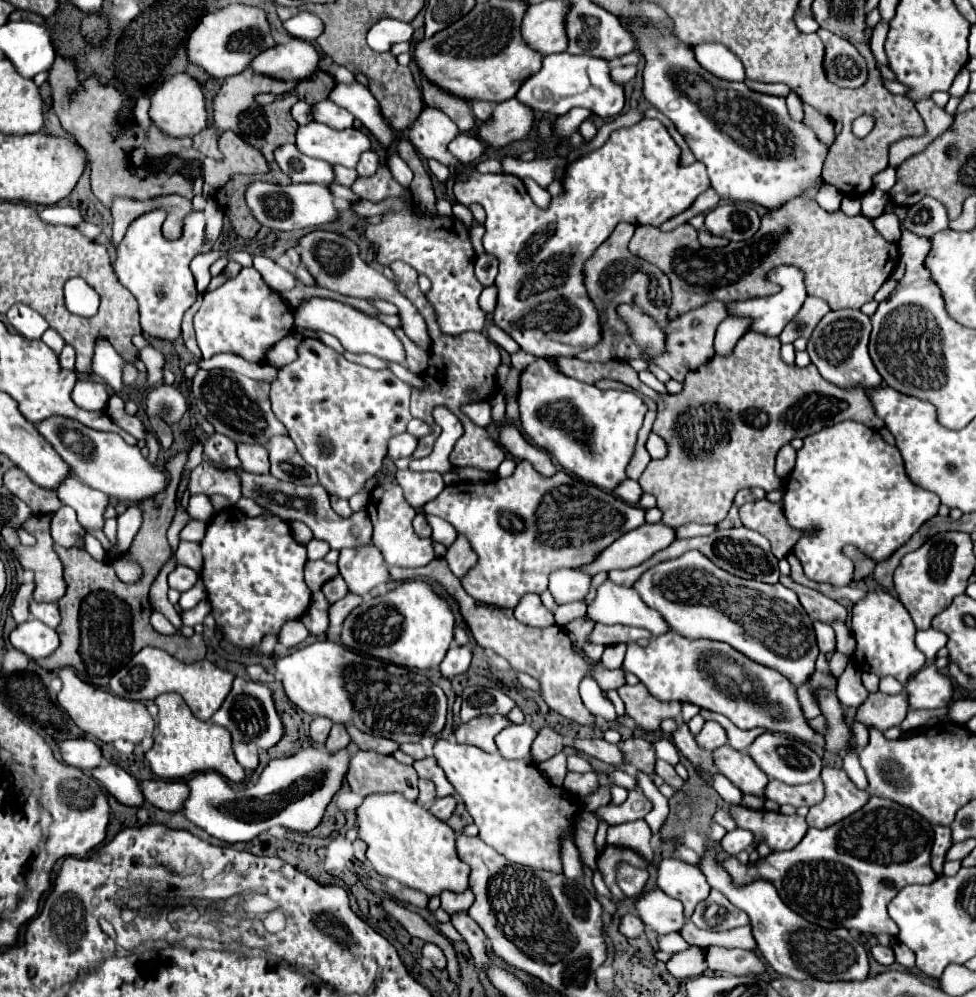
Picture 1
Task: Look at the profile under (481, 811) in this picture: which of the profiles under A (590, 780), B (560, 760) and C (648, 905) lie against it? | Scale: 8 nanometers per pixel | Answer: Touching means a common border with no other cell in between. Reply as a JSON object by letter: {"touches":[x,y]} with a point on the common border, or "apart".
{"A":{"touches":[570,792]},"B":{"touches":[547,777]},"C":"apart"}

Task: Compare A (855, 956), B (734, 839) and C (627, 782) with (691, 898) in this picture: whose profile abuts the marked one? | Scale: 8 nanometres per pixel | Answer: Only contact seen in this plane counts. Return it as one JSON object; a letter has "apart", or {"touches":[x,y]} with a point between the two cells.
{"A":{"touches":[705,876]},"B":"apart","C":"apart"}

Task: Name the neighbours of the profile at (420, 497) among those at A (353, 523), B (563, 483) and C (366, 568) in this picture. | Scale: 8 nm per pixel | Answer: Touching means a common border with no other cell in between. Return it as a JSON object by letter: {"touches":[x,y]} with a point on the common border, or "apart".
{"A":"apart","B":{"touches":[432,499]},"C":"apart"}

